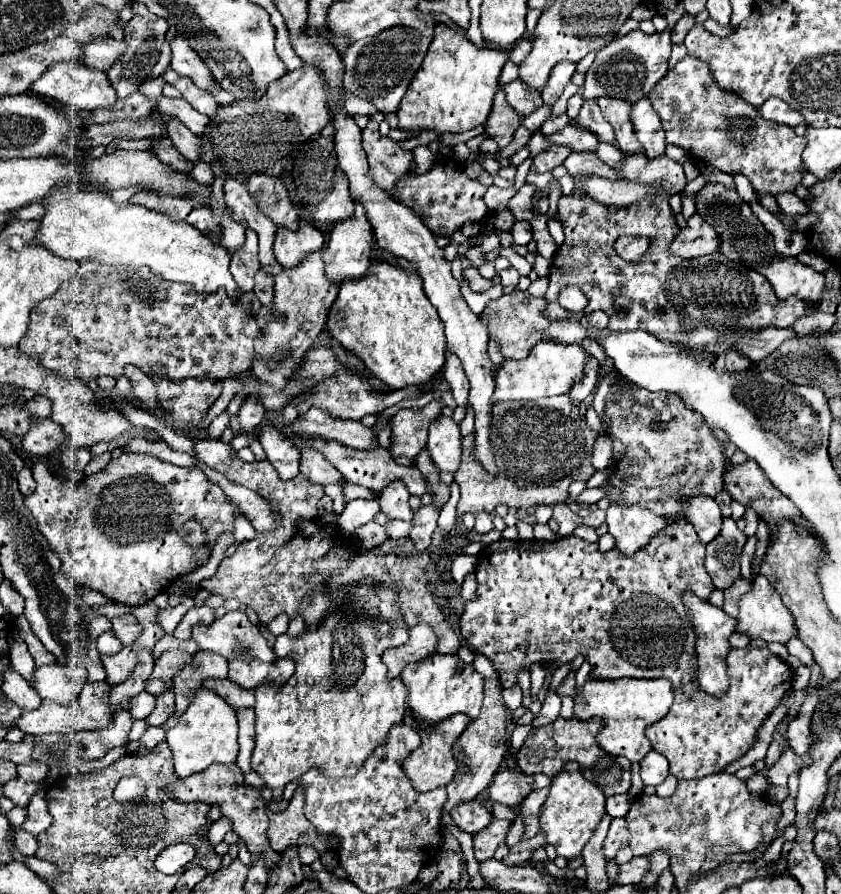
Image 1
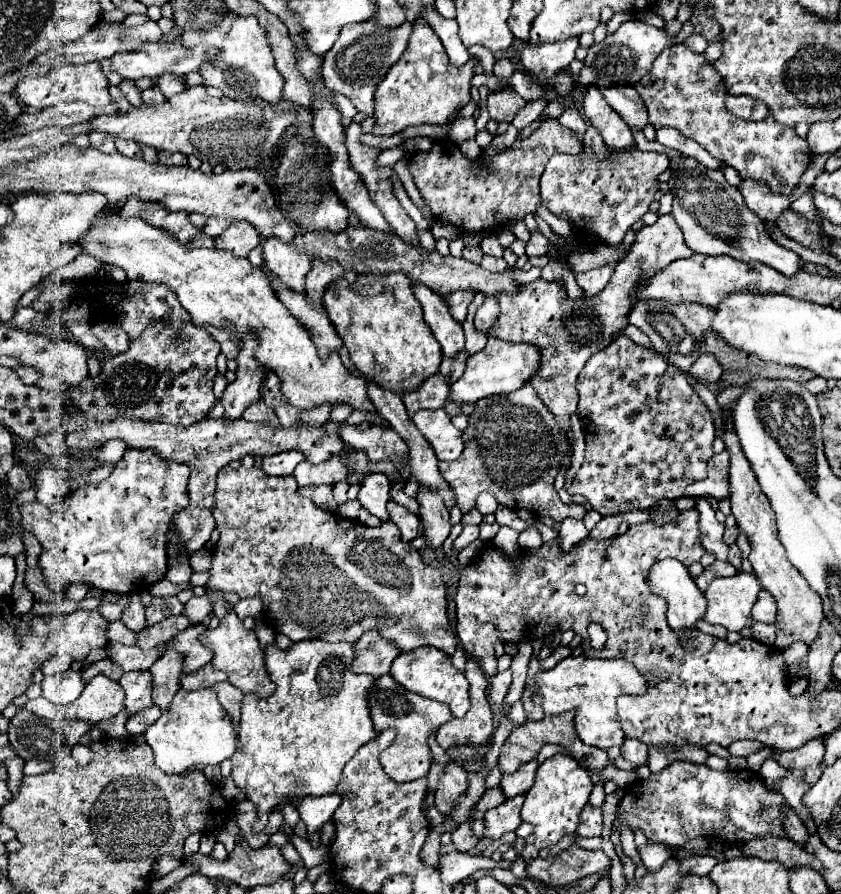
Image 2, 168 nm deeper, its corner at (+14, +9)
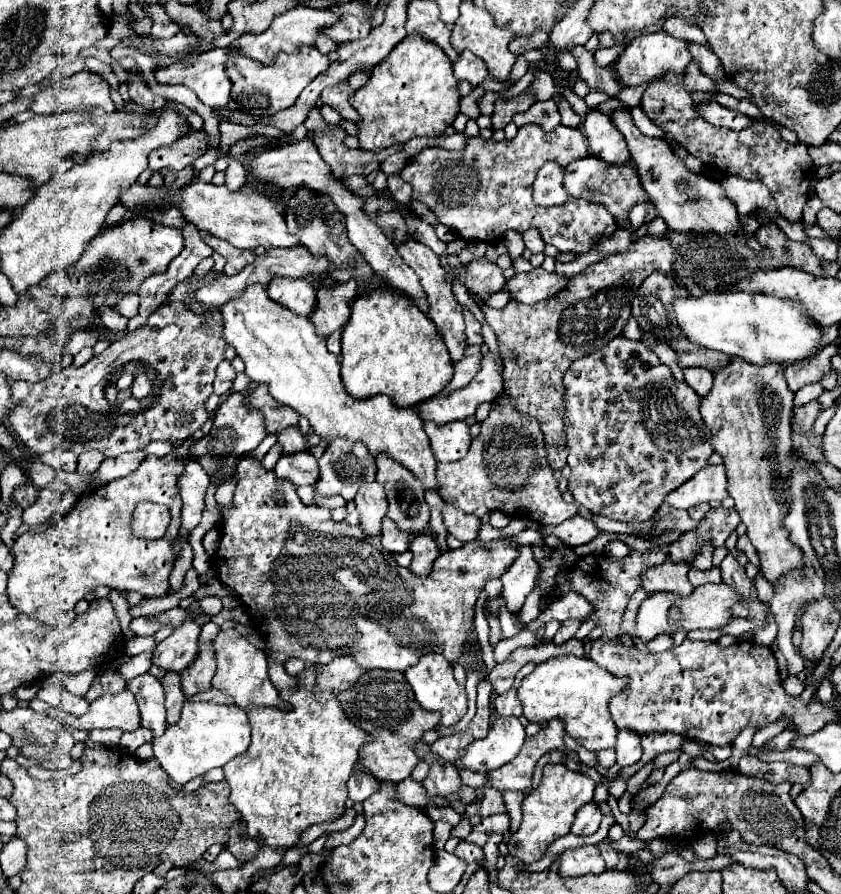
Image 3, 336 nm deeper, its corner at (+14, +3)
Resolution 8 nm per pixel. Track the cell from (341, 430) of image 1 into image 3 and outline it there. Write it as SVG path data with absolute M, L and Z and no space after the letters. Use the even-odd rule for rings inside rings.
M382 454L380 458L376 458L376 466L378 466L376 480L380 480L384 484L386 498L390 504L386 516L392 522L396 522L398 528L404 532L424 534L430 528L430 506L424 500L424 490L420 490L420 482L416 482L416 478L412 478L412 474L408 474L408 470L404 470L398 462L392 462L392 458L388 458L388 454Z

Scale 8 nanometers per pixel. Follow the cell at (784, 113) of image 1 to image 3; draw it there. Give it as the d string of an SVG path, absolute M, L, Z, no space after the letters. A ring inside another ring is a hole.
M704 102L700 106L696 106L696 112L710 124L714 126L724 126L724 128L732 128L732 130L742 130L748 124L752 124L752 120L740 112L734 112L718 102Z

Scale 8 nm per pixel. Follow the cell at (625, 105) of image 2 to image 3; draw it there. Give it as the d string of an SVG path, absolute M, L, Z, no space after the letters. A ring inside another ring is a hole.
M574 46L570 50L570 54L578 62L576 70L578 70L580 78L584 78L592 90L600 90L600 92L606 92L610 96L618 96L620 84L618 84L614 72L610 68L598 66L594 62L594 54L592 52L588 52L584 46Z

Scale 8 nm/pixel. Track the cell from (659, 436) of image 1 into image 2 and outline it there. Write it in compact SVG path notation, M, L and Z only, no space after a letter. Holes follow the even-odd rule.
M620 336L588 360L578 376L576 390L580 396L578 412L586 432L586 458L568 492L572 496L586 496L592 508L602 516L650 508L662 498L676 500L684 496L688 484L706 476L706 462L714 456L712 440L716 436L712 414L690 386L686 374L672 366L664 356Z

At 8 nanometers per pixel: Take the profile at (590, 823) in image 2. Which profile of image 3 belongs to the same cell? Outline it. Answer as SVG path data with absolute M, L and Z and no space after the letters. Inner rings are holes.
M592 804L582 806L576 812L576 820L574 820L570 832L576 836L590 836L598 830L600 820L602 820L602 812L598 810L598 806L592 806Z

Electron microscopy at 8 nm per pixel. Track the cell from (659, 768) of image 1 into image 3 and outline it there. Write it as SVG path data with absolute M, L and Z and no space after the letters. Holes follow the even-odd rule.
M618 730L614 750L616 750L616 762L620 768L640 762L642 758L640 734L632 734L632 730Z

